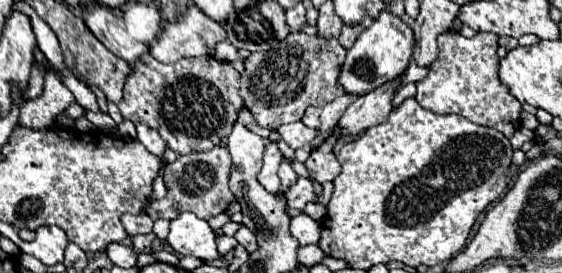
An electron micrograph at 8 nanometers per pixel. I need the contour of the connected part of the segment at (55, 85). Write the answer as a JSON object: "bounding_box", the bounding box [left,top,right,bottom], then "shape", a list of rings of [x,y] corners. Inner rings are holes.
{"bounding_box":[20,68,74,128],"shape":[[[50,68],[46,72],[44,78],[44,92],[42,96],[28,100],[22,110],[20,110],[20,124],[28,126],[28,128],[46,128],[50,126],[56,116],[74,102],[72,92],[60,82],[60,78],[56,76],[54,68]]]}

